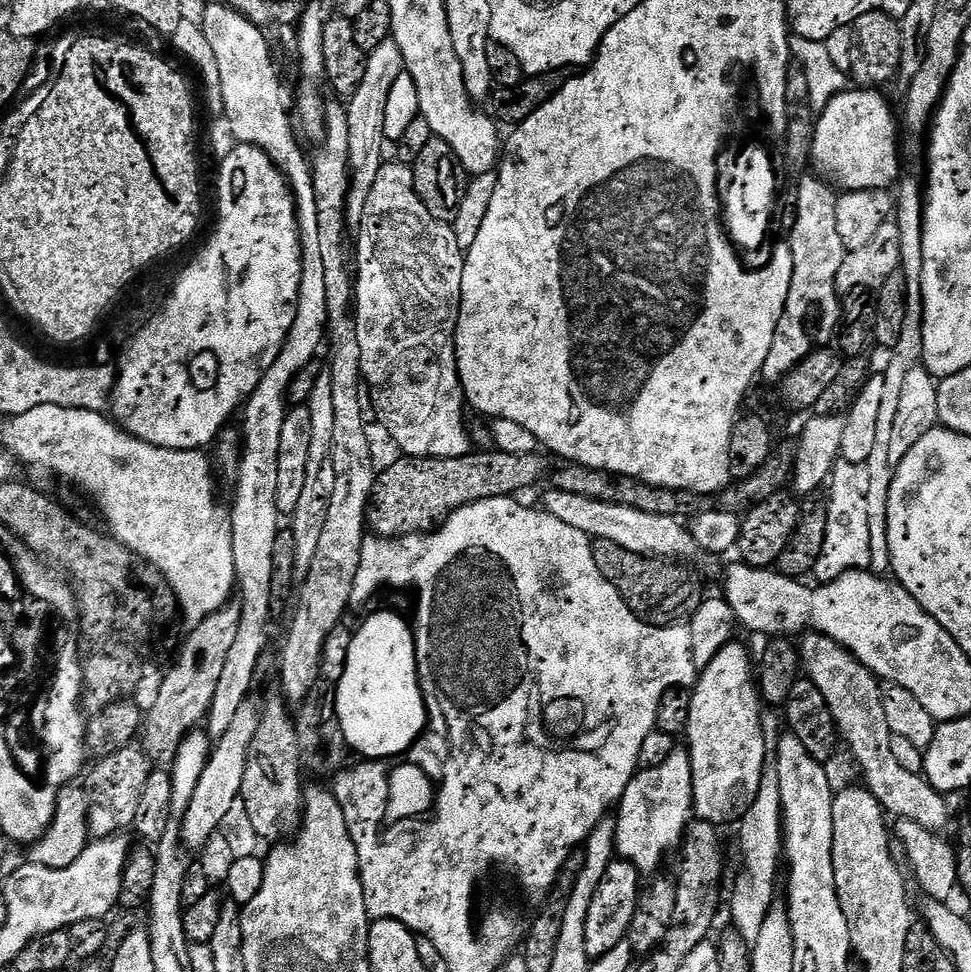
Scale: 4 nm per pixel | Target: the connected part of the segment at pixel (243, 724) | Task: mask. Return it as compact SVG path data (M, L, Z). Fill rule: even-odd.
M249 698L242 702L234 715L234 722L227 727L226 734L215 741L211 749L208 765L204 767L204 773L194 790L191 802L188 803L188 809L182 814L182 840L185 845L203 846L212 835L219 833L226 810L235 799L240 798L242 778L246 774L248 747L258 730L258 704L255 704L254 700Z

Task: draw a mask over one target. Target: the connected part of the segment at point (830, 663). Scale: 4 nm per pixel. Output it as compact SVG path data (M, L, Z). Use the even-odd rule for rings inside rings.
M809 631L804 638L805 640L799 641L798 644L803 675L811 680L821 692L825 705L832 715L835 731L843 743L844 740L848 743L848 748L852 751L852 756L856 759L861 774L864 775L863 783L873 798L880 803L880 807L884 809L885 813L892 815L893 812L893 817L901 820L913 820L918 822L918 826L928 828L935 833L944 830L940 828L944 828L948 824L948 804L944 801L947 799L941 793L933 790L923 775L910 773L898 766L898 761L890 750L892 732L886 722L881 681L869 668L858 663L847 648L842 647L841 644L835 644L829 636L821 636L819 632Z

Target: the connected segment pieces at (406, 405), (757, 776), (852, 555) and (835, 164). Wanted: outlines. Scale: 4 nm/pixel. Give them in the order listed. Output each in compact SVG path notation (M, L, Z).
M399 162L385 163L378 170L378 178L374 181L374 190L370 190L370 198L366 200L366 210L362 214L362 222L358 229L360 237L356 240L356 256L354 252L354 319L358 334L358 350L360 351L360 371L365 385L372 387L376 395L376 416L380 424L392 435L392 440L401 448L408 458L427 458L430 460L445 460L466 456L470 451L468 432L464 429L464 412L466 401L464 387L460 385L460 375L456 365L456 323L460 317L460 299L462 298L462 270L464 269L465 249L458 246L458 238L451 224L443 224L435 220L422 206L416 193L414 178L409 165Z
M731 642L699 673L691 689L686 751L692 767L692 811L717 826L741 821L758 798L770 753L764 745L762 701L747 652Z
M843 458L832 467L830 483L827 485L826 538L823 539L822 553L818 556L812 574L817 583L837 580L842 573L864 570L871 560L871 538L869 521L869 498L874 494L872 472L867 463L855 464Z
M855 91L838 93L824 112L816 116L811 163L814 168L816 164L815 171L821 177L832 176L831 183L844 192L891 189L902 176L902 144L898 136L896 140L897 113L896 116L892 113L891 106L880 97L879 91Z

